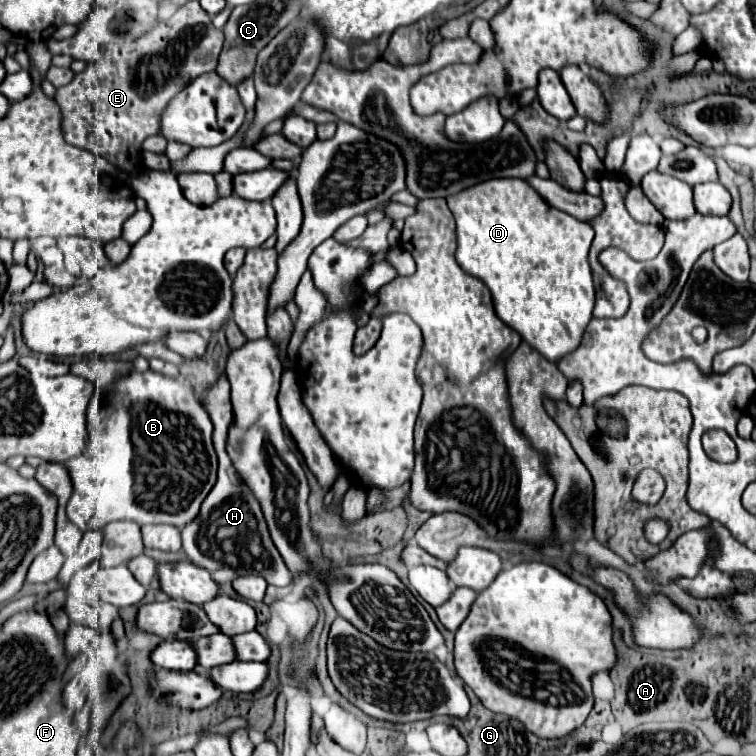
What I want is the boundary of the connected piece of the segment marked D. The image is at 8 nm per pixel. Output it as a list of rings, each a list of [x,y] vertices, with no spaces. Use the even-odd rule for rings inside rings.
[[[490,179],[490,181],[484,181],[482,185],[474,185],[472,189],[464,189],[462,193],[450,195],[446,201],[448,201],[450,211],[454,213],[454,219],[456,219],[456,235],[458,235],[456,261],[458,261],[458,265],[460,265],[468,275],[484,281],[484,285],[490,289],[496,315],[498,315],[508,327],[512,327],[514,331],[518,331],[518,333],[522,335],[522,339],[524,339],[532,349],[536,349],[538,353],[542,353],[542,357],[546,357],[546,359],[552,361],[552,363],[558,363],[564,355],[568,355],[568,353],[572,353],[574,349],[578,349],[578,345],[582,343],[582,337],[584,337],[584,333],[586,333],[586,325],[588,325],[590,319],[592,319],[594,301],[596,301],[594,275],[592,275],[592,269],[590,269],[590,263],[588,263],[588,253],[590,253],[590,245],[592,245],[592,239],[594,239],[592,227],[586,225],[584,221],[580,221],[580,219],[564,213],[564,211],[558,211],[558,209],[550,207],[550,205],[548,205],[526,181],[522,181],[522,179]]]

